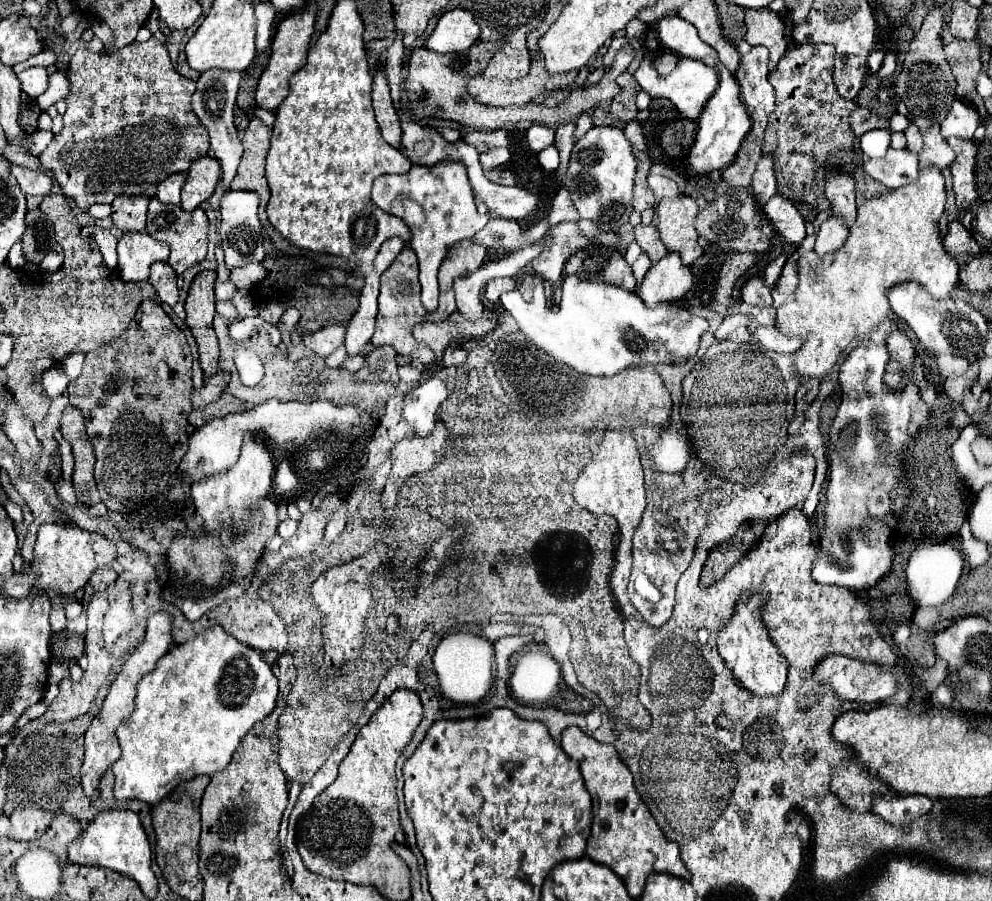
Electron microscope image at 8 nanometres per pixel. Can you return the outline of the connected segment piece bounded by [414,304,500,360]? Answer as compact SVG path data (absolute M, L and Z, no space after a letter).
M486 304L484 314L478 320L468 320L460 312L454 312L444 322L418 324L414 328L414 336L418 340L422 340L424 344L428 344L434 350L436 358L440 360L446 346L450 346L452 342L466 342L466 340L474 340L474 338L480 338L480 336L492 332L498 324L498 308L500 306Z

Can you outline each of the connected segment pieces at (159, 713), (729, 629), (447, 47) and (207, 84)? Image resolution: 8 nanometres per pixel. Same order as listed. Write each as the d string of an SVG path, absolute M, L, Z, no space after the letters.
M220 626L202 630L188 642L176 644L158 660L156 670L138 682L134 712L122 720L116 730L122 756L112 766L116 776L114 796L120 800L140 800L156 806L158 800L172 792L180 782L222 772L230 764L232 754L248 730L274 710L276 696L278 680L264 662L262 654L234 640Z
M742 592L740 600L736 602L732 620L718 632L716 644L718 644L718 652L724 658L726 666L734 672L734 678L752 694L778 694L782 692L784 684L782 684L782 654L778 650L778 646L772 642L770 632L766 628L766 624L762 622L762 616L758 616L758 612L754 612L754 616L750 616L750 608L762 608L762 604L766 604L766 600L758 594L758 592Z
M450 10L444 12L426 40L426 48L434 52L460 52L470 48L478 40L480 28L474 22L474 16L468 10Z
M218 70L204 72L198 78L198 86L196 86L196 92L192 96L194 114L198 116L200 124L208 130L208 136L210 136L210 154L222 166L222 180L220 182L222 182L226 192L230 190L228 184L236 176L236 168L238 168L242 152L244 152L242 144L238 140L236 126L234 126L234 104L236 104L236 94L238 94L240 78L242 78L240 72L218 72Z

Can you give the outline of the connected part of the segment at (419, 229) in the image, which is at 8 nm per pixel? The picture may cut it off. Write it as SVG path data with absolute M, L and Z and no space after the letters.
M458 162L438 166L412 166L408 174L384 174L374 180L372 200L378 208L394 214L406 222L412 232L410 246L414 248L420 264L422 304L428 312L438 306L438 268L454 244L472 238L480 232L488 218L478 216L474 196L470 192L466 168Z

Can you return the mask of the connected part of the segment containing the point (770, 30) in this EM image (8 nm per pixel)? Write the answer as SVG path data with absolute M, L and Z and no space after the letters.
M768 8L746 10L746 28L746 42L752 46L766 46L770 50L770 70L774 70L786 52L784 22Z

